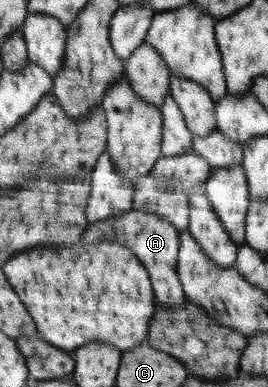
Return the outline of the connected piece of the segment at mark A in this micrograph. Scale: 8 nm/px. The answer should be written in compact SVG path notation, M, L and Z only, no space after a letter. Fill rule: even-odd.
M129 209L124 215L118 217L107 217L100 221L95 221L87 227L88 233L80 241L92 245L102 239L116 239L134 252L134 255L145 265L148 272L155 301L164 311L170 311L172 307L180 305L186 301L183 292L183 284L178 274L178 253L180 248L180 231L172 225L171 221L161 218L158 214L139 210Z

